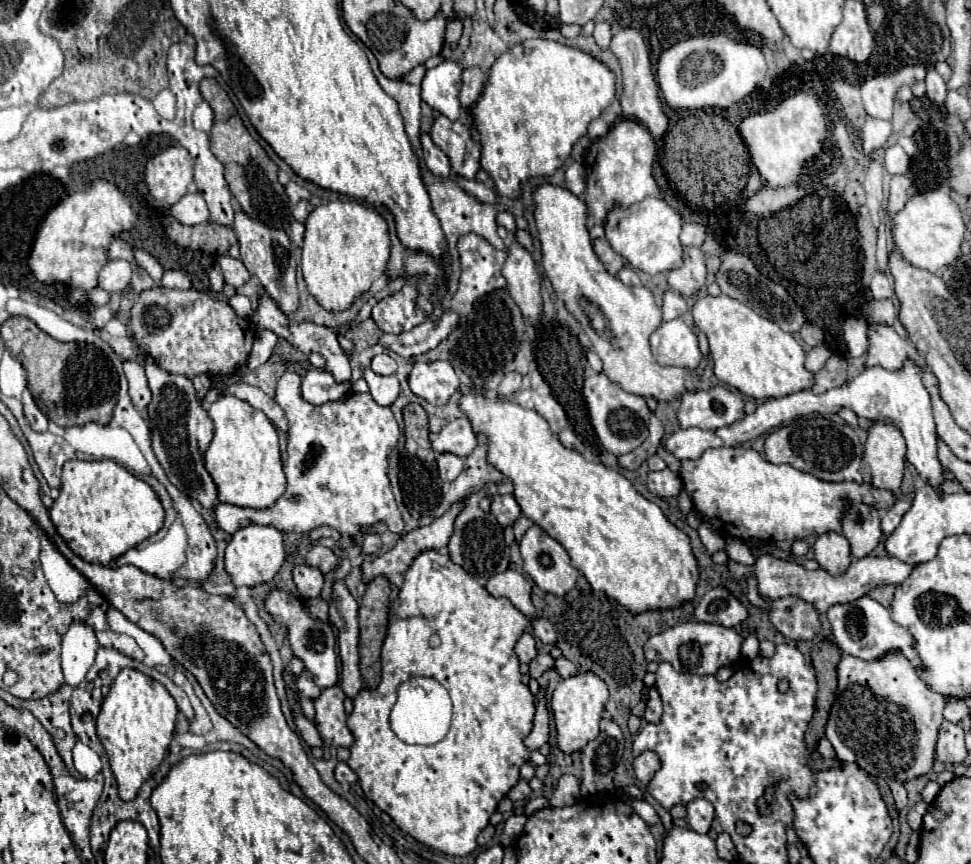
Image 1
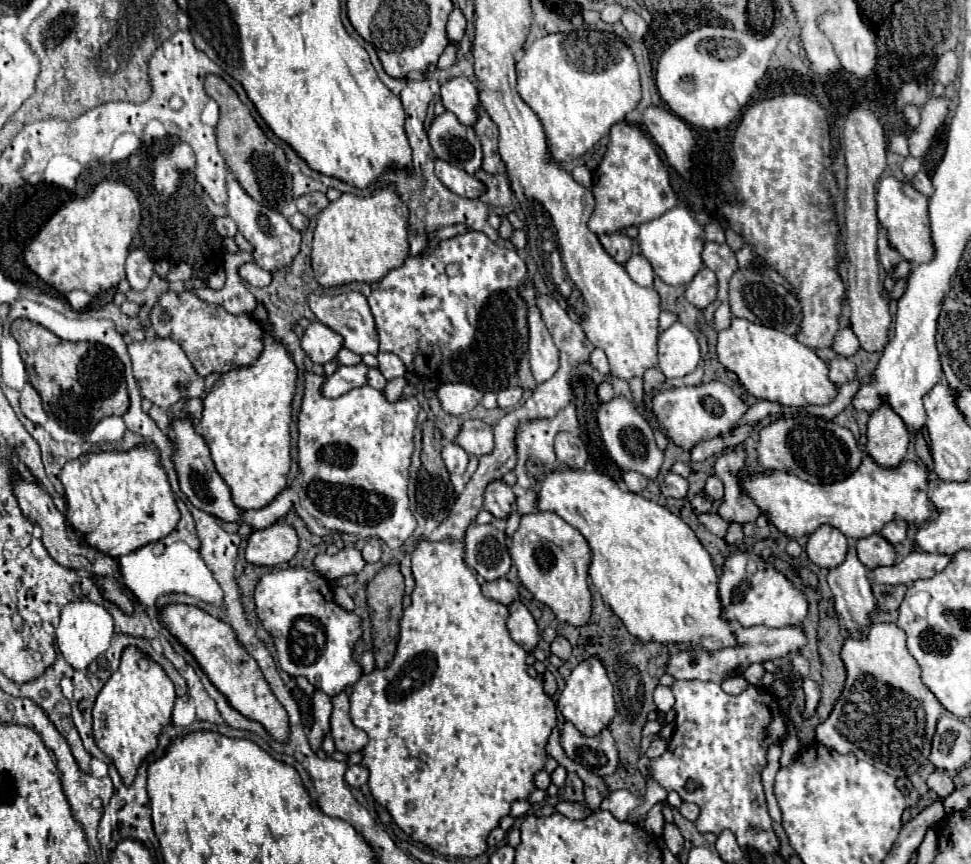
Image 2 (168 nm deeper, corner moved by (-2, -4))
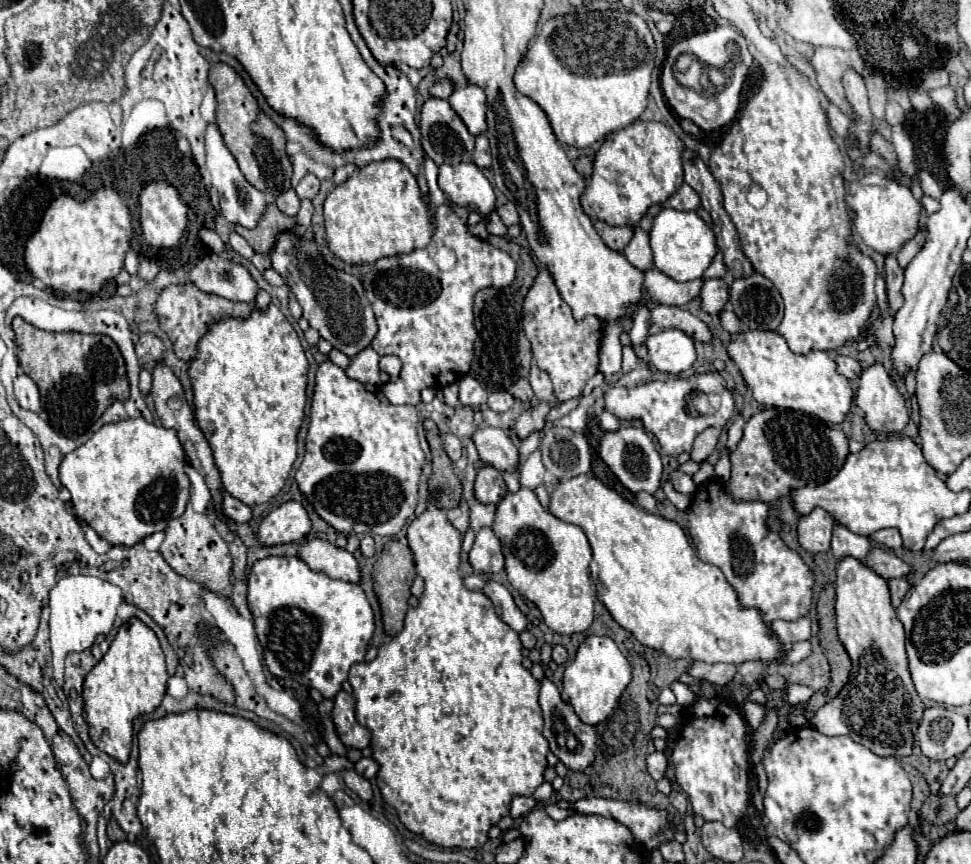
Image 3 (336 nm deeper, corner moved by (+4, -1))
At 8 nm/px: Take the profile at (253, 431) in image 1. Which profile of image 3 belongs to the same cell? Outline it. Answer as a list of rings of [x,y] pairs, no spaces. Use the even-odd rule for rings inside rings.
[[[276,305],[252,309],[250,317],[226,317],[214,321],[198,341],[196,357],[190,361],[190,383],[194,389],[194,415],[204,433],[216,467],[220,469],[224,489],[246,505],[266,503],[284,487],[288,473],[298,457],[298,429],[304,421],[308,359],[284,313]]]

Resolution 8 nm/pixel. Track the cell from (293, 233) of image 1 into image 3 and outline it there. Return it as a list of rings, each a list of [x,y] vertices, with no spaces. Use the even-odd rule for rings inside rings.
[[[294,189],[284,191],[284,193],[276,199],[276,207],[278,207],[282,213],[294,217],[294,215],[298,213],[298,209],[300,209],[300,199],[298,199],[296,191],[294,191]]]

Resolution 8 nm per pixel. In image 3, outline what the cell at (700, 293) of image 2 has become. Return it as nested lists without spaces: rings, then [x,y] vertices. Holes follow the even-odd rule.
[[[708,279],[704,281],[700,299],[702,299],[702,309],[710,315],[720,315],[724,311],[724,305],[728,303],[728,285],[724,279]]]

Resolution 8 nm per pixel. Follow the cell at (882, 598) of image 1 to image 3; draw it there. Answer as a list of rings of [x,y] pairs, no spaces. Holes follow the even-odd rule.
[[[890,579],[888,585],[890,585],[890,593],[892,593],[892,605],[898,607],[910,589],[910,583],[908,583],[908,579]]]

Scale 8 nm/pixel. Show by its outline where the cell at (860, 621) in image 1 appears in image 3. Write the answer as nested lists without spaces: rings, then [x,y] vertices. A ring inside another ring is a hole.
[[[834,523],[834,533],[832,533],[832,553],[836,559],[852,555],[856,559],[866,559],[866,555],[870,553],[872,545],[870,539],[864,535],[856,535],[852,531],[848,531],[844,525]]]

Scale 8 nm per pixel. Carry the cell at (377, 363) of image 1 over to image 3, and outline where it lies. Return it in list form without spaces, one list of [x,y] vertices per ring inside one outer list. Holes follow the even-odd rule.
[[[384,355],[384,357],[380,359],[380,369],[382,369],[384,373],[388,373],[390,377],[398,377],[400,367],[402,367],[402,363],[400,363],[400,359],[394,357],[394,355]]]

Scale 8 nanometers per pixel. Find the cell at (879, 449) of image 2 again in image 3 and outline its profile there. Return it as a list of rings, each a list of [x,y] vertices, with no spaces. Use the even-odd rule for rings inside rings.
[[[874,363],[860,375],[858,389],[856,389],[856,405],[866,413],[866,421],[870,429],[876,433],[900,433],[908,423],[908,407],[906,399],[900,393],[896,379],[890,369],[886,369],[882,363]]]

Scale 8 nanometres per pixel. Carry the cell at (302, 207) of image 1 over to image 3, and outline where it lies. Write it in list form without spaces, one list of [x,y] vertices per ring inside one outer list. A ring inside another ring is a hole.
[[[310,173],[310,175],[304,175],[304,179],[298,183],[296,193],[300,199],[314,199],[318,189],[320,189],[320,179]]]

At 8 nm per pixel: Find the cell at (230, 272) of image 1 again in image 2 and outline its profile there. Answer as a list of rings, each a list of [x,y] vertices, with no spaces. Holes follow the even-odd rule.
[[[250,262],[250,264],[240,266],[240,278],[252,286],[268,286],[272,280],[272,274],[258,268],[258,264]]]

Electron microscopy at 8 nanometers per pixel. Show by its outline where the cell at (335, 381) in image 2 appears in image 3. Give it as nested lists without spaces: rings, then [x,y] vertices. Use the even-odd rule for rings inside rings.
[[[368,347],[368,349],[360,351],[352,359],[352,363],[346,369],[346,373],[348,373],[348,377],[352,377],[356,381],[380,385],[380,367],[378,367],[378,361],[380,361],[380,355],[372,347]]]

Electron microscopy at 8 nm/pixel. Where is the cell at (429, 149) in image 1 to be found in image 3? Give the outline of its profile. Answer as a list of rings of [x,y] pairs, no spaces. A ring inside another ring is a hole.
[[[474,163],[458,165],[440,165],[438,185],[452,201],[468,211],[476,211],[482,217],[488,217],[496,209],[496,195],[490,181]]]

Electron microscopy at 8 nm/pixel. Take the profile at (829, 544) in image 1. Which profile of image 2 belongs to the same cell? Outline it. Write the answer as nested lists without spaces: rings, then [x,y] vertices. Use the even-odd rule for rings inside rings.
[[[822,526],[810,536],[806,554],[816,566],[830,570],[830,568],[838,568],[844,562],[848,548],[850,548],[850,542],[840,530],[832,526]]]

